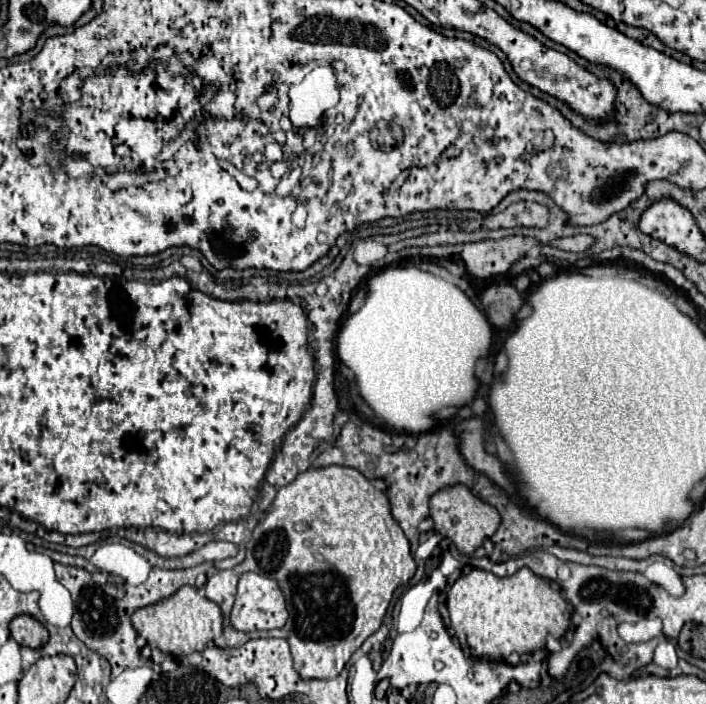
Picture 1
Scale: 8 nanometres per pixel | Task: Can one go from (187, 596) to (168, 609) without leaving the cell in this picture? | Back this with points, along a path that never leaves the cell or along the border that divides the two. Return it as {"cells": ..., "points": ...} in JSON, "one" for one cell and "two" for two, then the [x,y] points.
{"cells":"one","points":[[179,607]]}

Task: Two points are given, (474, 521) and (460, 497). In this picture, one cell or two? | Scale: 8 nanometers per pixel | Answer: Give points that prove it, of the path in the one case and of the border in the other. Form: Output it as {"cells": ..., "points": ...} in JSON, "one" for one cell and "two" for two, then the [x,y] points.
{"cells":"one","points":[[470,506]]}

